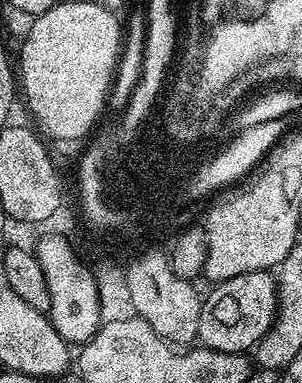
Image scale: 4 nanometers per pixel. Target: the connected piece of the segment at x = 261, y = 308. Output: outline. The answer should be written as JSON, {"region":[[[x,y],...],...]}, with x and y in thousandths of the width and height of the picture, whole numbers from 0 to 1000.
{"region":[[[897,708],[798,713],[742,739],[709,742],[666,789],[656,893],[732,922],[828,919],[911,846],[924,809],[924,744]]]}

